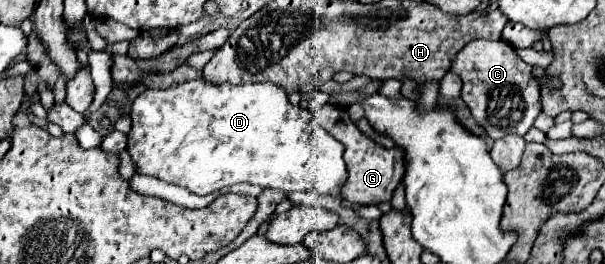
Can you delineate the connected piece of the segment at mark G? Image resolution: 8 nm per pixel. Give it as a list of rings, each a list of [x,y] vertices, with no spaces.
[[[324,105],[322,109],[314,111],[314,117],[334,139],[338,139],[346,147],[344,161],[346,161],[346,169],[348,169],[348,179],[342,185],[342,191],[338,191],[338,195],[354,207],[388,203],[394,189],[398,187],[398,183],[402,179],[402,171],[404,171],[404,161],[402,161],[404,153],[402,153],[402,149],[398,149],[398,147],[384,149],[384,147],[376,145],[374,141],[370,141],[368,137],[364,137],[358,131],[358,127],[350,121],[346,109],[342,109],[342,107]]]

